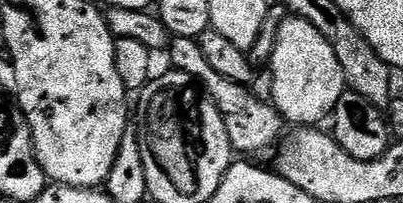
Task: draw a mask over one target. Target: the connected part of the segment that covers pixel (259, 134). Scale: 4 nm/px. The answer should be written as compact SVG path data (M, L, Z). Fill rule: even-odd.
M172 39L169 44L170 52L170 67L174 71L189 74L205 93L206 99L213 101L219 113L223 115L229 142L236 153L263 152L266 148L274 149L280 143L285 132L285 121L275 109L275 105L255 98L248 85L235 84L229 78L221 78L221 74L217 74L217 70L213 70L213 66L205 62L198 39Z

